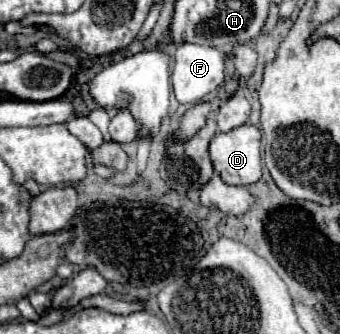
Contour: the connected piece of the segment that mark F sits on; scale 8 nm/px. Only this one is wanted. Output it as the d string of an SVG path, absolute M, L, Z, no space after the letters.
M180 44L172 70L174 96L180 104L200 102L206 94L216 92L224 80L224 58L228 52L198 44Z

